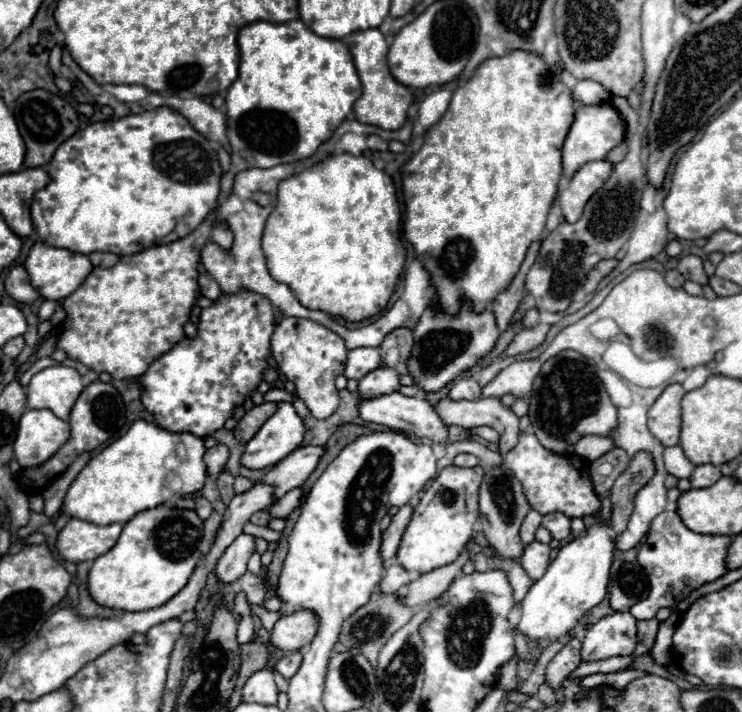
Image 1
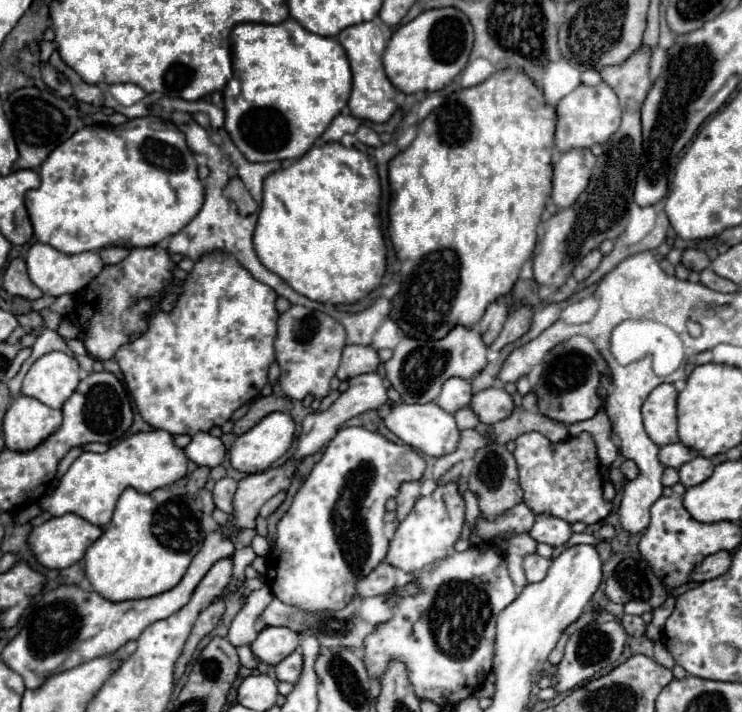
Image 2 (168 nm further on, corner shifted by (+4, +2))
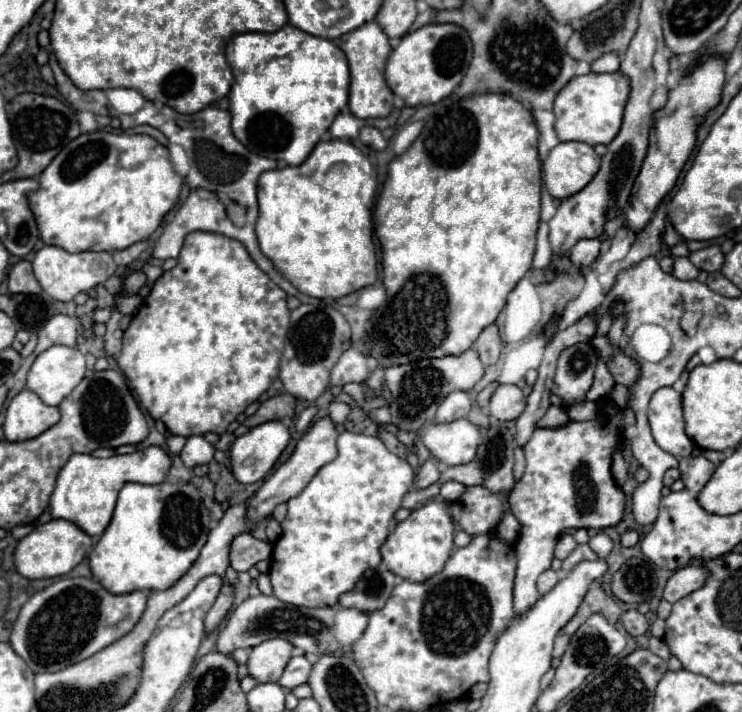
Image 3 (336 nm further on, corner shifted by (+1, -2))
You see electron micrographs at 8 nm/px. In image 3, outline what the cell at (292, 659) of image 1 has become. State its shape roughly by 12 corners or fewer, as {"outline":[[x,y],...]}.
{"outline":[[293,656],[279,680],[283,688],[307,682],[311,662],[305,656]]}

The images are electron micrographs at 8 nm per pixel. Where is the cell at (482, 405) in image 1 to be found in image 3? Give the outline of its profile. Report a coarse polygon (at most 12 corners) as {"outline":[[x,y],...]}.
{"outline":[[497,386],[487,414],[499,422],[525,410],[521,388]]}

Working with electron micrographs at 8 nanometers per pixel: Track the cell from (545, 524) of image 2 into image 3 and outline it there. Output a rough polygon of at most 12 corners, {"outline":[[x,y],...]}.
{"outline":[[571,534],[557,540],[555,556],[567,558],[577,546]]}

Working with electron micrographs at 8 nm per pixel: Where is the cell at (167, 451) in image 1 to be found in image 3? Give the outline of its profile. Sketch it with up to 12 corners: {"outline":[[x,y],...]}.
{"outline":[[159,446],[73,454],[57,476],[51,516],[101,536],[127,482],[161,484]]}

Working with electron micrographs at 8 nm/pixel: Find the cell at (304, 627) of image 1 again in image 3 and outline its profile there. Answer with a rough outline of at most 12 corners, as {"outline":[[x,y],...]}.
{"outline":[[269,638],[249,654],[257,682],[277,682],[293,652],[285,638]]}

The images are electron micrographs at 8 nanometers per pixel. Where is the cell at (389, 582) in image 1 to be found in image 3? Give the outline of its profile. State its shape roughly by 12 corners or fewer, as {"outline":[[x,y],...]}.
{"outline":[[381,564],[367,570],[339,606],[385,606],[399,578]]}

